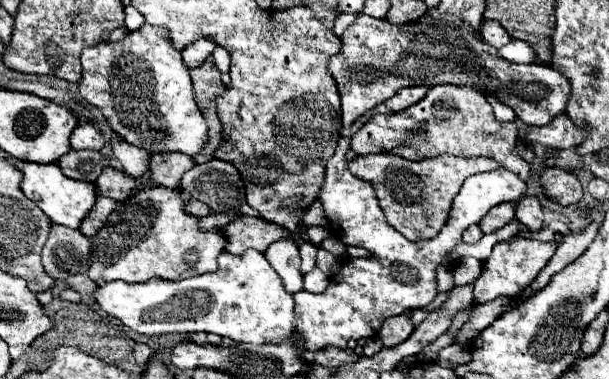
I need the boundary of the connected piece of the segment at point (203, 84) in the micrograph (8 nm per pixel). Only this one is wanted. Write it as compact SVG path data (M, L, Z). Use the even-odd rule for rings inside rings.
M210 55L200 67L190 69L190 77L194 83L194 95L196 95L196 103L202 111L202 115L208 121L208 135L210 135L210 143L202 149L200 155L196 155L196 163L206 163L210 159L214 159L214 153L220 149L222 145L222 123L218 121L218 113L216 113L216 97L220 97L226 87L220 79L220 73L214 65L214 57Z

